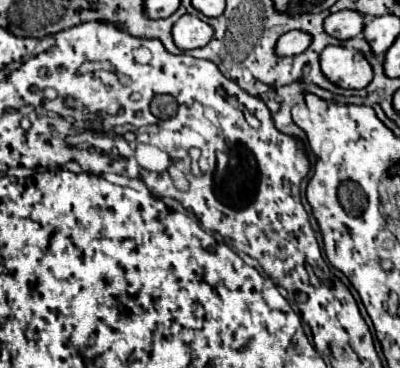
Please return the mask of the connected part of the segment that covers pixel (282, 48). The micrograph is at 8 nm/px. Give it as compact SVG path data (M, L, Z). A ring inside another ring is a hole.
M289 31L285 35L279 37L277 45L275 45L275 55L279 57L293 57L303 53L311 43L311 37L303 31Z

